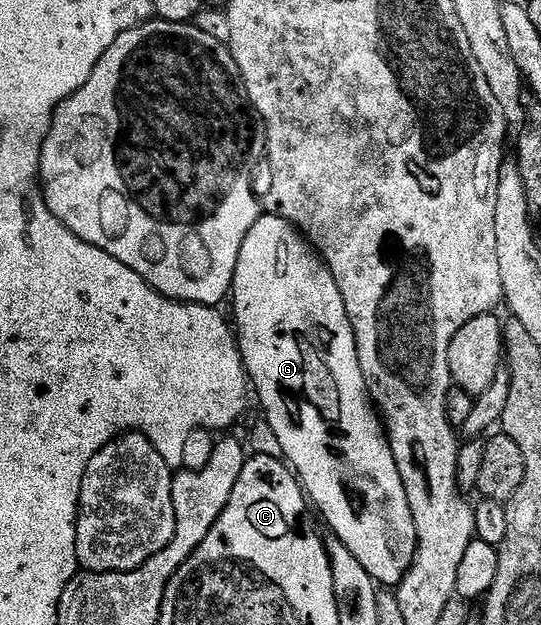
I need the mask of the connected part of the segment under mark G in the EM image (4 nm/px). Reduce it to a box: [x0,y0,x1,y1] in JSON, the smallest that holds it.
[231,215,417,586]

